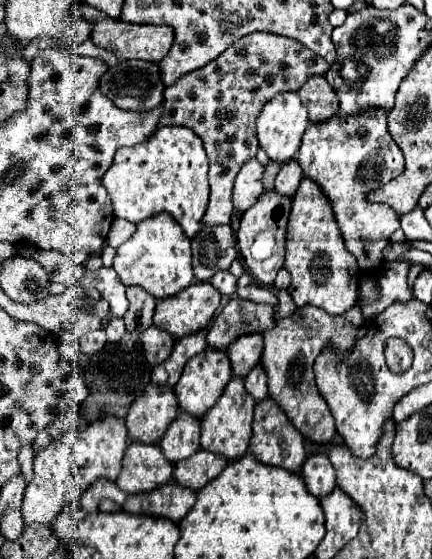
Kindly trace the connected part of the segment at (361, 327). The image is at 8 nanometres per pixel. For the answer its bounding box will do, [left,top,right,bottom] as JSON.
[262,305,370,443]

